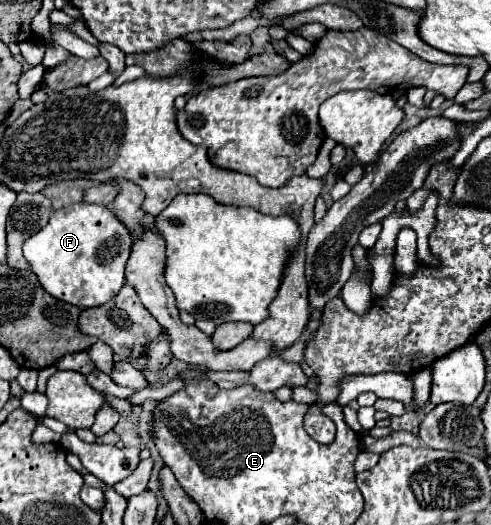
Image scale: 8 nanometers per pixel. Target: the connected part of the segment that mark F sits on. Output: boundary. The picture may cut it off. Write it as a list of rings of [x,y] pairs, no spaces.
[[[80,202],[56,210],[50,216],[50,222],[24,242],[22,250],[32,272],[38,276],[40,284],[50,296],[74,304],[80,310],[86,310],[92,306],[102,306],[104,302],[112,300],[118,294],[118,290],[126,284],[124,264],[128,260],[128,244],[132,244],[132,236],[128,236],[128,228],[118,220],[118,216],[110,208],[102,204]]]

